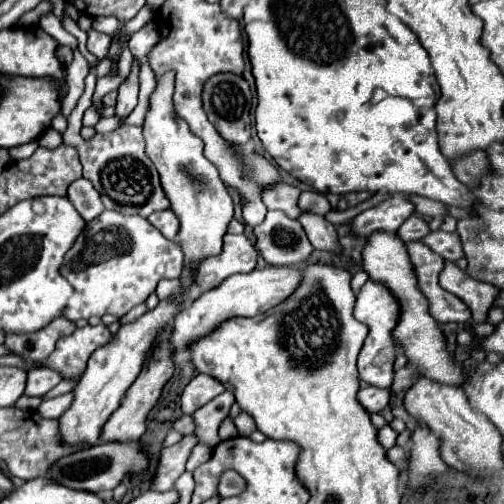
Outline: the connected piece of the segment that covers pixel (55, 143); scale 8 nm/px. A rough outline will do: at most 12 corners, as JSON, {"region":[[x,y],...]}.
{"region":[[47,129],[39,141],[45,149],[63,145],[61,135],[55,129]]}

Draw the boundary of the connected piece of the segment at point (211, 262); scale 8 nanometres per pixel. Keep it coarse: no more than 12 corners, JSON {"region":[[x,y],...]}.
{"region":[[225,235],[223,251],[203,259],[195,285],[209,291],[235,273],[255,269],[245,235]]}

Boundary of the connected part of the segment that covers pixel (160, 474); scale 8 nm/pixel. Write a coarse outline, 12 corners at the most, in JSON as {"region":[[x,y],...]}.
{"region":[[185,435],[161,451],[151,489],[167,491],[185,471],[191,449],[199,443]]}

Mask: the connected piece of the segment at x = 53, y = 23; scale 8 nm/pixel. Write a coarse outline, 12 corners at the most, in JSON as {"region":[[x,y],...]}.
{"region":[[53,13],[39,17],[41,29],[57,43],[77,49],[77,39]]}

